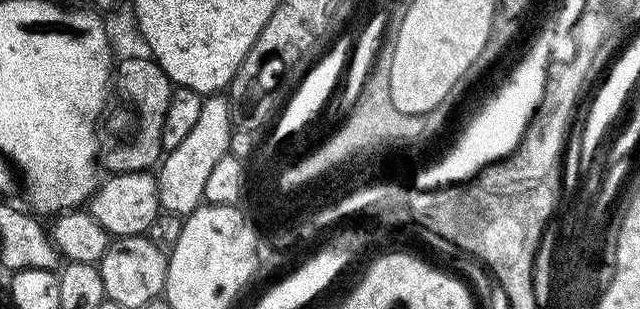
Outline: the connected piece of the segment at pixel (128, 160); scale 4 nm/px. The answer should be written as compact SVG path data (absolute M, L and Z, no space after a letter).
M123 55L117 61L112 73L119 88L130 99L134 112L138 115L138 125L134 128L134 137L119 148L110 148L101 153L100 164L107 173L145 172L153 169L163 159L162 139L164 138L164 118L168 118L168 102L172 102L172 94L176 85L164 74L157 60L149 55L136 57Z

